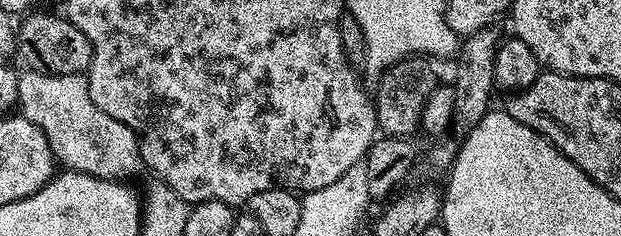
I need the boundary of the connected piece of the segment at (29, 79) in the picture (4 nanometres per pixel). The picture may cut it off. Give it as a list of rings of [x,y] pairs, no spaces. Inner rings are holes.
[[[31,70],[24,74],[17,81],[20,114],[47,137],[54,160],[61,162],[62,159],[70,171],[114,181],[129,181],[132,175],[143,171],[137,134],[123,125],[123,121],[107,117],[107,113],[91,101],[89,80],[84,74],[44,75]]]

